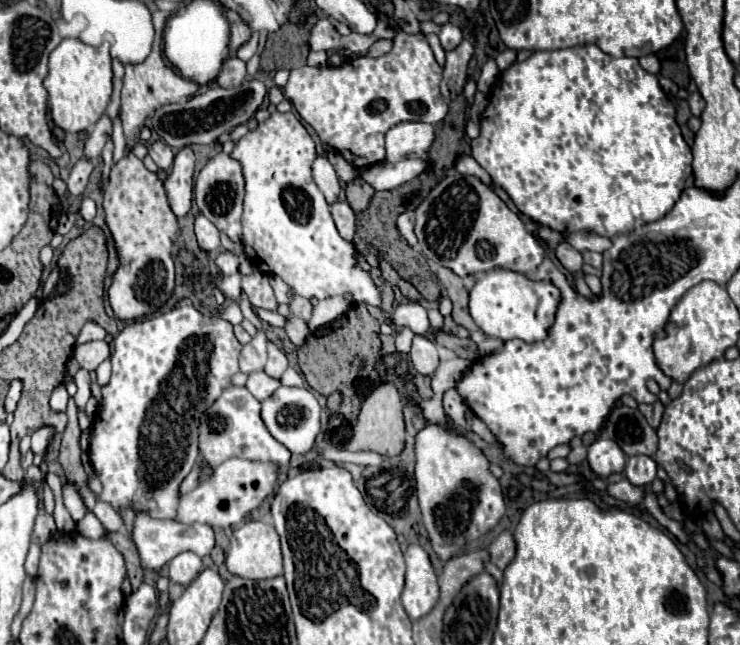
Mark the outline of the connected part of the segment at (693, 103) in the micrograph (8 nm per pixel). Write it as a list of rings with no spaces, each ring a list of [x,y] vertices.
[[[698,91],[690,93],[690,97],[688,97],[688,105],[690,105],[692,115],[694,115],[694,117],[700,117],[700,113],[702,113],[702,109],[704,109],[704,99],[702,99],[702,95],[700,95]]]

